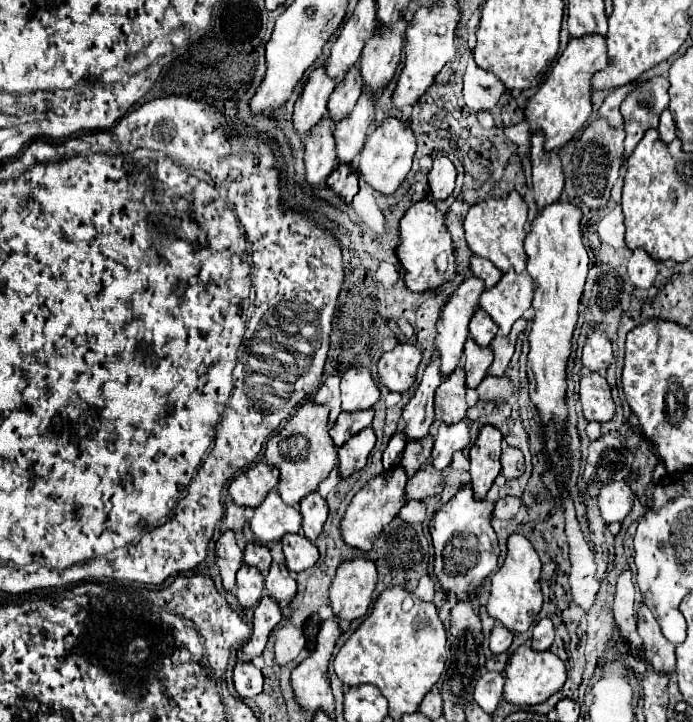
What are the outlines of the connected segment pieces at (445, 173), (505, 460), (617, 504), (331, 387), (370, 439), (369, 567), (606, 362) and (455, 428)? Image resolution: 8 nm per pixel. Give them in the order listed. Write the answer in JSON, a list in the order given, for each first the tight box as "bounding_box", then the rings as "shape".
[{"bounding_box":[429,151,455,201],"shape":[[[433,151],[431,159],[433,159],[433,167],[429,171],[429,187],[431,187],[433,199],[443,201],[451,195],[455,187],[455,167],[449,161],[449,157],[439,151]]]},{"bounding_box":[501,447,525,479],"shape":[[[507,447],[503,451],[503,455],[501,455],[501,465],[503,465],[501,475],[505,479],[517,479],[523,473],[523,469],[525,469],[523,453],[519,449],[515,449],[515,447]]]},{"bounding_box":[599,481,633,523],"shape":[[[627,481],[605,485],[599,493],[599,509],[607,523],[623,521],[633,505],[633,491]]]},{"bounding_box":[315,375,341,425],"shape":[[[329,375],[319,391],[315,393],[315,401],[317,403],[327,403],[331,407],[331,413],[329,413],[329,425],[333,425],[333,421],[337,419],[337,415],[341,413],[341,397],[339,397],[339,381],[341,377],[339,375]]]},{"bounding_box":[339,427,375,477],"shape":[[[371,427],[363,429],[359,435],[353,435],[345,445],[339,449],[339,473],[349,477],[351,473],[363,469],[367,455],[375,445],[375,433]]]},{"bounding_box":[329,559,377,621],"shape":[[[353,559],[341,563],[329,587],[329,603],[333,615],[337,615],[341,621],[355,621],[365,617],[371,605],[375,583],[377,569],[373,561]]]},{"bounding_box":[583,331,613,371],"shape":[[[593,331],[585,345],[583,345],[583,369],[585,371],[605,371],[611,365],[613,351],[611,351],[611,341],[603,331]]]},{"bounding_box":[431,419,469,471],"shape":[[[463,419],[455,425],[439,425],[433,451],[431,451],[431,465],[439,471],[447,469],[455,451],[461,451],[469,445],[469,421]]]}]

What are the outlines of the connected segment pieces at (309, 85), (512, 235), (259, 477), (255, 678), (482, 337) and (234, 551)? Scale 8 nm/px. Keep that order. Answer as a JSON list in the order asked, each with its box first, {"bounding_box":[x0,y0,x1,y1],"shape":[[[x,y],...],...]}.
[{"bounding_box":[293,67,337,137],"shape":[[[317,67],[311,71],[301,97],[295,101],[295,113],[293,113],[293,125],[301,137],[307,137],[309,131],[327,113],[327,101],[335,85],[337,81],[327,77],[325,67]]]},{"bounding_box":[465,193,527,273],"shape":[[[509,193],[505,199],[485,199],[475,205],[471,205],[469,213],[465,215],[465,239],[469,249],[479,255],[489,259],[491,263],[497,265],[503,273],[513,267],[515,273],[525,271],[525,249],[523,249],[523,239],[525,239],[525,223],[527,223],[527,205],[519,197],[519,193]]]},{"bounding_box":[229,461,279,509],"shape":[[[259,461],[231,481],[229,495],[235,505],[255,509],[277,485],[277,481],[279,481],[279,469],[275,469],[265,461]]]},{"bounding_box":[233,661,263,699],"shape":[[[237,661],[235,671],[233,671],[233,685],[241,697],[253,699],[255,695],[259,695],[263,691],[261,669],[257,669],[253,663]]]},{"bounding_box":[469,309,499,347],"shape":[[[479,309],[469,323],[469,335],[479,347],[489,347],[493,337],[497,335],[497,331],[499,331],[499,327],[491,321],[491,317],[487,317],[487,313],[483,309]]]},{"bounding_box":[217,531,243,591],"shape":[[[225,531],[217,543],[217,565],[221,569],[221,579],[223,579],[223,587],[227,591],[231,591],[235,587],[235,573],[239,571],[239,567],[243,565],[243,551],[237,545],[235,533],[233,531]]]}]

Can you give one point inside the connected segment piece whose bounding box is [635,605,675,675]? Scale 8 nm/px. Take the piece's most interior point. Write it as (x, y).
(660, 652)

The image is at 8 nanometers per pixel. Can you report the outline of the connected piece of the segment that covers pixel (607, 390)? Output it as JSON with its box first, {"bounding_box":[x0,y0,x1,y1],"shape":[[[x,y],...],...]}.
{"bounding_box":[579,373,615,423],"shape":[[[589,373],[581,377],[579,397],[587,421],[599,421],[599,423],[611,421],[615,413],[615,403],[611,397],[611,387],[605,377],[601,377],[599,373]]]}

